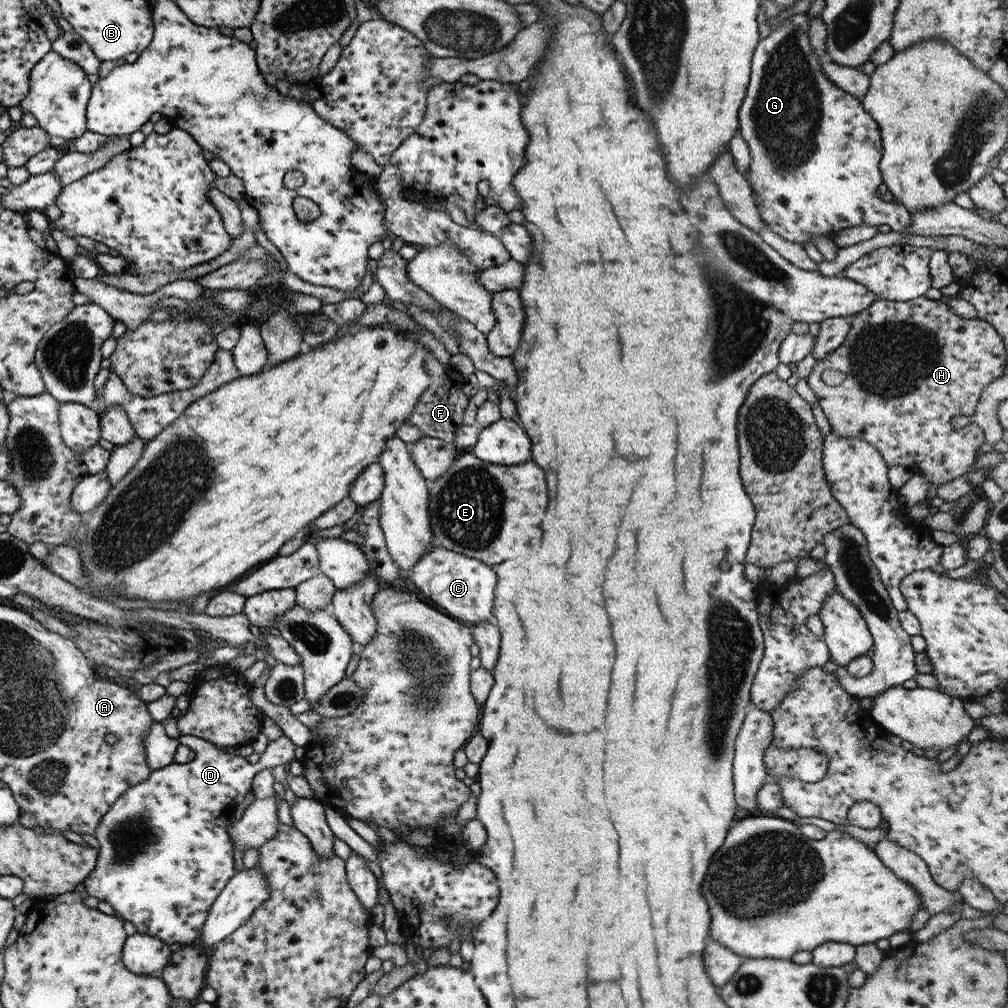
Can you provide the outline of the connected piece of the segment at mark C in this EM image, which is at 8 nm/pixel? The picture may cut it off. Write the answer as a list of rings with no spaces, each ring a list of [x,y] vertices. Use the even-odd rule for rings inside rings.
[[[433,542],[413,564],[410,578],[419,589],[419,594],[424,594],[435,606],[439,606],[447,617],[466,625],[493,622],[495,572],[487,564],[451,552]]]

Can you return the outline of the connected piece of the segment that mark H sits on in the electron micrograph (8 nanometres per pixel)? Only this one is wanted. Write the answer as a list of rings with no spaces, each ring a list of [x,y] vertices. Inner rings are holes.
[[[924,296],[909,300],[908,302],[896,302],[891,300],[875,300],[873,303],[869,304],[865,310],[861,310],[861,312],[858,312],[857,314],[854,314],[852,317],[852,320],[850,321],[849,330],[847,331],[847,334],[845,335],[845,338],[843,339],[843,342],[835,349],[833,352],[829,352],[828,356],[825,356],[823,360],[819,360],[816,362],[815,366],[813,366],[813,370],[808,374],[806,377],[806,382],[811,388],[811,390],[814,392],[817,402],[819,404],[819,408],[823,411],[823,414],[827,417],[827,420],[829,422],[830,426],[830,432],[833,434],[833,436],[839,436],[839,438],[859,438],[859,440],[865,440],[867,444],[871,444],[873,448],[877,448],[877,452],[881,454],[881,458],[883,458],[883,462],[887,464],[887,466],[903,466],[907,467],[909,471],[916,472],[919,474],[923,474],[931,484],[935,485],[936,487],[941,486],[941,484],[945,484],[945,482],[949,482],[949,480],[953,480],[953,478],[959,478],[959,476],[963,476],[966,472],[969,472],[969,467],[973,462],[975,463],[976,457],[979,456],[979,446],[985,442],[983,432],[975,422],[969,422],[967,425],[963,426],[962,429],[954,429],[953,425],[951,425],[951,418],[953,416],[959,416],[959,414],[963,414],[963,416],[970,417],[973,415],[973,411],[975,411],[975,405],[977,404],[977,401],[979,400],[979,395],[981,394],[981,391],[983,391],[983,388],[985,388],[985,385],[989,384],[990,380],[993,380],[997,377],[1000,377],[1003,375],[1004,371],[1004,365],[1006,364],[1006,354],[1004,349],[1004,344],[1002,342],[1001,336],[995,332],[995,329],[990,325],[987,324],[984,320],[979,320],[977,318],[975,319],[963,319],[951,309],[949,309],[949,305],[947,303],[940,302],[939,300],[927,300]],[[825,370],[831,370],[831,371],[837,371],[837,372],[843,372],[845,374],[845,378],[839,382],[839,384],[835,384],[835,386],[828,386],[821,380],[821,374],[825,372]]]

